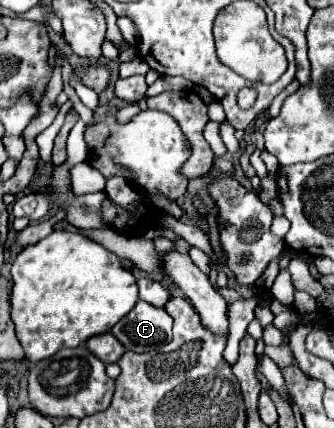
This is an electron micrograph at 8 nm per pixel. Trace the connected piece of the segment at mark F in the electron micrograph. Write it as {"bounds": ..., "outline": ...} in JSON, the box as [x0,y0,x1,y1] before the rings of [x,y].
{"bounds":[111,300,173,352],"outline":[[[137,300],[135,308],[123,316],[111,330],[111,334],[131,352],[153,352],[165,342],[171,342],[173,318],[163,310],[143,300]]]}

